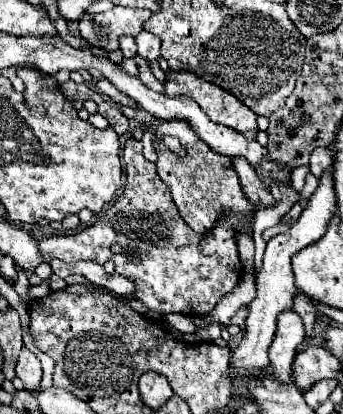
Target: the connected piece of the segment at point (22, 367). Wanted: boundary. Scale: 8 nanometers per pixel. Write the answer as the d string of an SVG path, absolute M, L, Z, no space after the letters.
M26 347L20 351L18 363L16 363L16 375L22 379L26 391L34 391L40 385L40 379L42 379L40 359Z

